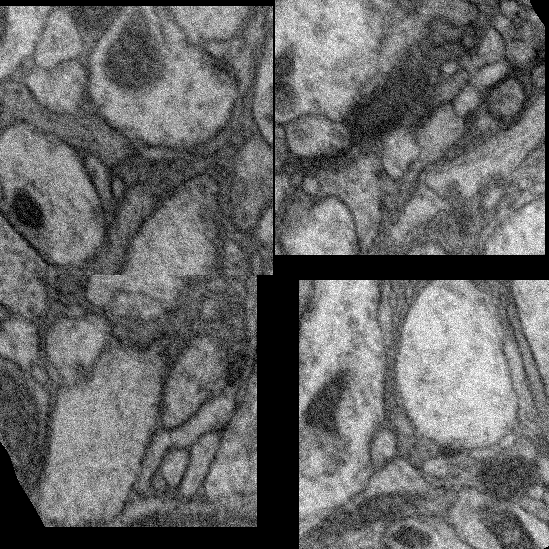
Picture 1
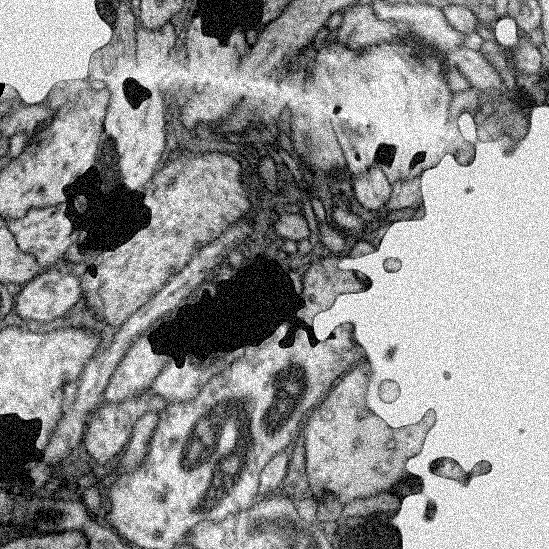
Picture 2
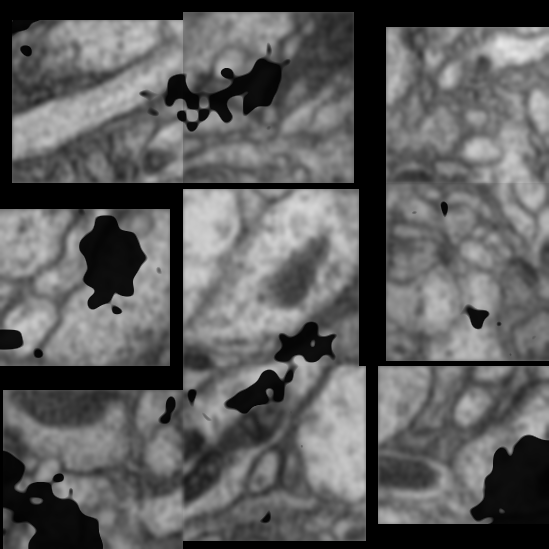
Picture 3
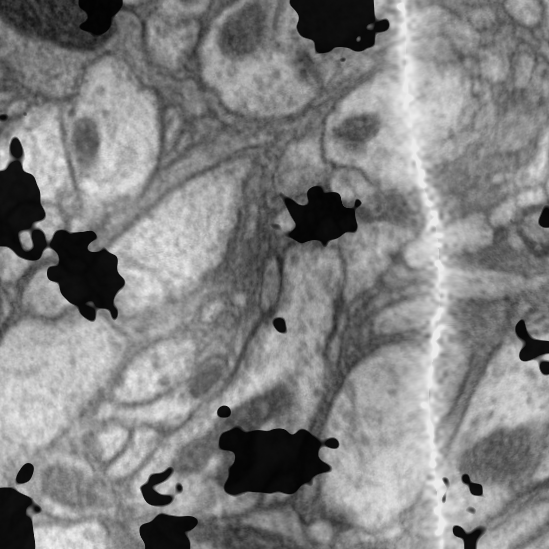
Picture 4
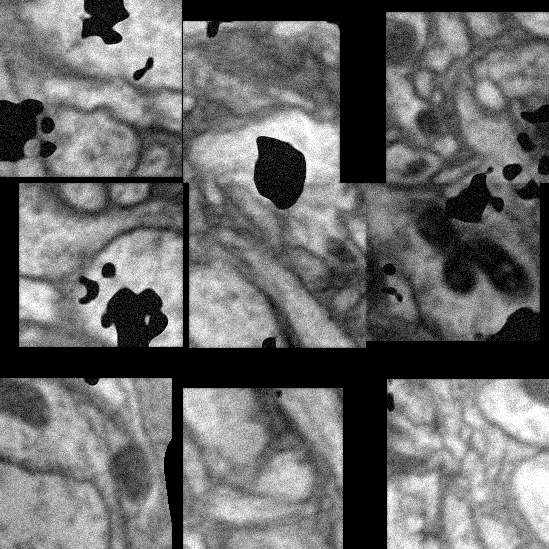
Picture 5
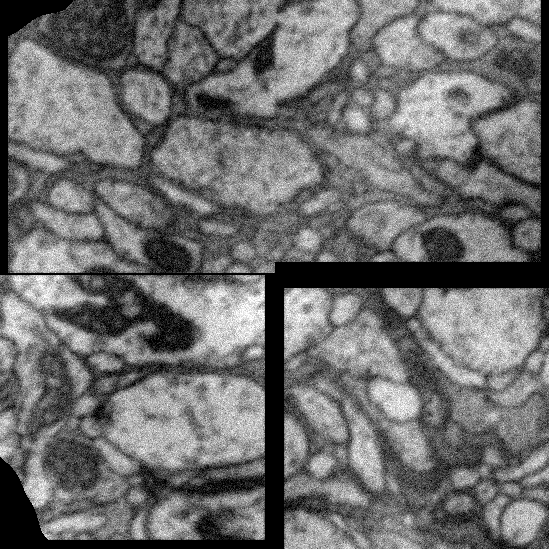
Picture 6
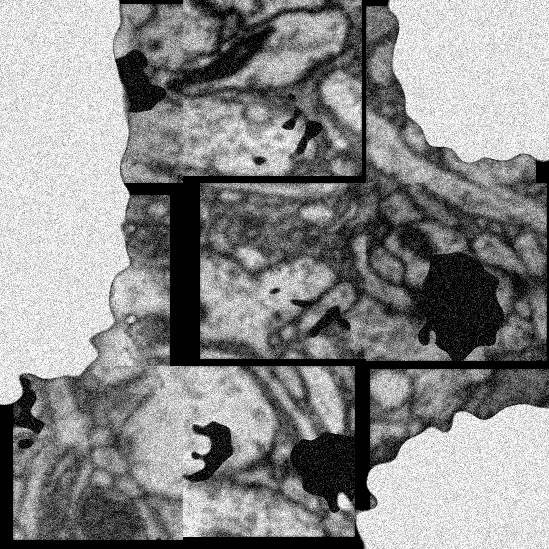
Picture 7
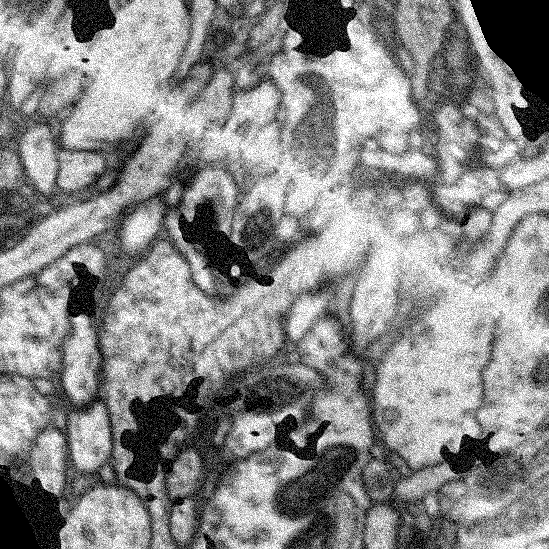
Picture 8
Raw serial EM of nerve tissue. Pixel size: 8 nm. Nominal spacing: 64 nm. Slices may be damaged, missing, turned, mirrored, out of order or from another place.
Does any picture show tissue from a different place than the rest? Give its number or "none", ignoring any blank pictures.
none

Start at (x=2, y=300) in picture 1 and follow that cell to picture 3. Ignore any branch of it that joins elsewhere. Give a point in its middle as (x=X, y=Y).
(x=20, y=234)

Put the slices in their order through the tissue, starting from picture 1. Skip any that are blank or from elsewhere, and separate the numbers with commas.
1, 4, 6, 2, 7, 3, 5, 8

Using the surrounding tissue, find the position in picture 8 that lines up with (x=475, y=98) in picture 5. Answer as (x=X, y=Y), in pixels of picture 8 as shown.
(x=290, y=298)

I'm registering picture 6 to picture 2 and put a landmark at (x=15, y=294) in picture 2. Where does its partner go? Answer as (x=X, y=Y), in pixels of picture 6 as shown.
(x=129, y=63)

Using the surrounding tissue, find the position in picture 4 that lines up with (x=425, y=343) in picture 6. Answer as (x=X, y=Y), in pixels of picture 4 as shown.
(x=397, y=191)

